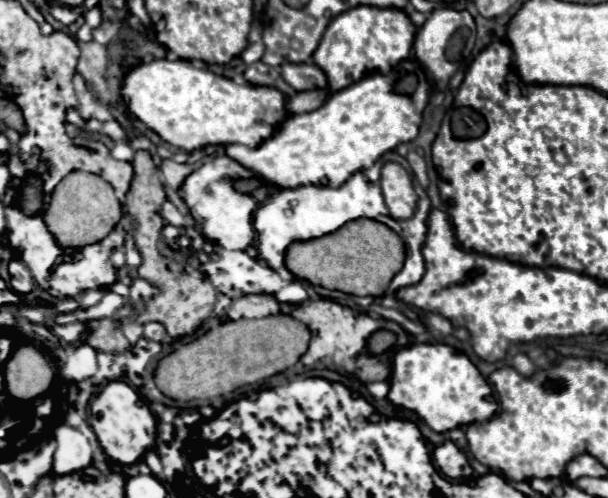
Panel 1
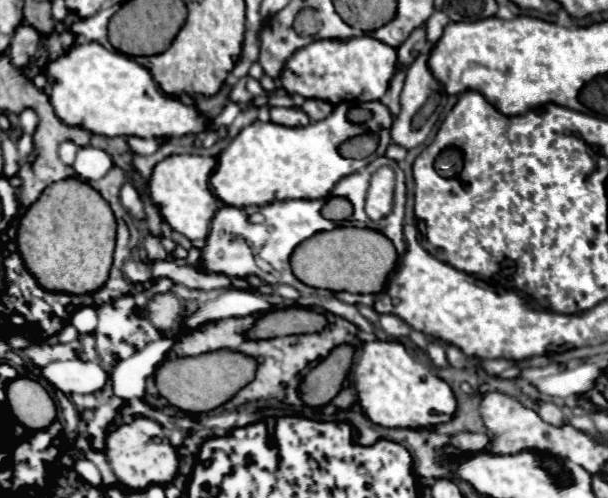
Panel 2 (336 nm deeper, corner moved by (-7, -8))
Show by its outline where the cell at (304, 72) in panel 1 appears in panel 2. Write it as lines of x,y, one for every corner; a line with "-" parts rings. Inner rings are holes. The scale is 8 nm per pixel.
305,100
303,104
303,112
307,112
307,116
311,116
311,120
323,120
333,112
333,106
325,100

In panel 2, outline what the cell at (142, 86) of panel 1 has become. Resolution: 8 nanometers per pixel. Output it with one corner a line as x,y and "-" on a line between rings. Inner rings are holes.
87,42
81,46
67,48
57,60
47,62
45,74
51,80
49,100
59,116
69,126
85,128
93,134
101,136
141,136
141,138
161,138
161,136
185,136
185,134
197,134
207,128
209,120
197,112
195,106
185,106
181,100
173,96
165,96
165,92
155,84
155,80
149,76
149,70
139,66
129,56
123,56
121,52
111,52
103,48
97,42

